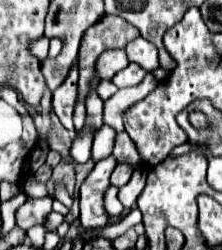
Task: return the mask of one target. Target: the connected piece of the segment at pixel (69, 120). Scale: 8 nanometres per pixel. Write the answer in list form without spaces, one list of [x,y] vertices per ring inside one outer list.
[[[78,60],[73,63],[73,71],[65,83],[53,91],[53,113],[59,117],[65,129],[73,131],[73,105],[77,100]]]

